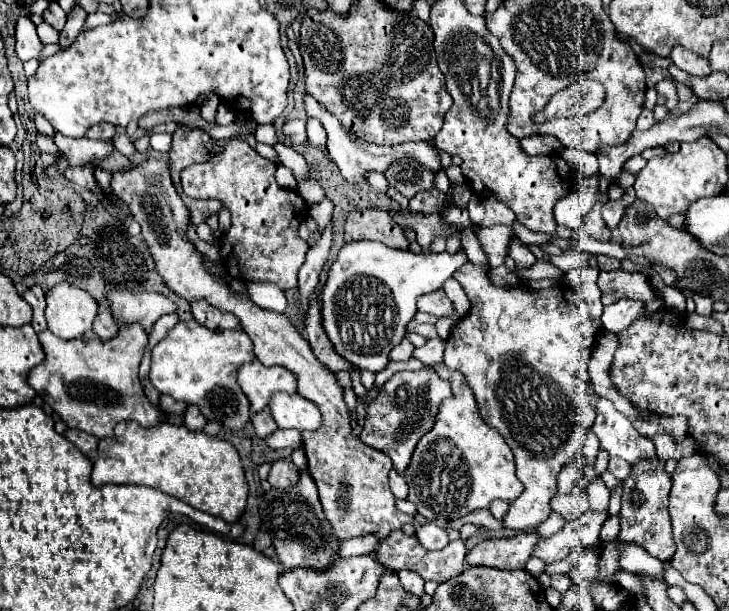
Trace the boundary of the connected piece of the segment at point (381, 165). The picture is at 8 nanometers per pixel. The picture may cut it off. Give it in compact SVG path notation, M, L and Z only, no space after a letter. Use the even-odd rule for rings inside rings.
M305 93L305 111L307 111L307 117L315 117L321 121L323 129L327 131L329 135L329 141L327 141L327 149L329 149L329 157L337 163L341 175L347 179L347 181L355 181L355 183L363 183L365 181L365 173L367 171L385 171L387 165L403 159L403 157L411 157L411 159L417 159L419 163L423 163L425 167L429 167L431 171L439 171L441 163L439 163L439 157L437 157L437 151L433 147L429 147L425 141L421 143L401 143L401 145L395 145L395 147L381 147L381 145L373 145L373 143L367 143L363 139L359 139L359 135L355 137L353 131L347 131L343 125L339 125L339 119L335 119L335 115L331 115L321 103L317 103L317 99L313 99L309 93Z

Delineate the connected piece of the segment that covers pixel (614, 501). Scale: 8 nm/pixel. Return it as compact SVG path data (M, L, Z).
M620 483L611 493L609 503L609 514L618 516L621 508L621 495L623 493L623 486Z

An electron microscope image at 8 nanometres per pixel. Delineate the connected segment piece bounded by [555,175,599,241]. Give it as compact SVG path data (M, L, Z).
M595 175L585 181L585 187L563 197L555 205L555 221L561 227L567 227L573 231L573 241L581 241L583 237L587 237L585 225L583 225L583 215L591 209L591 205L595 205L597 185L599 185L599 177Z

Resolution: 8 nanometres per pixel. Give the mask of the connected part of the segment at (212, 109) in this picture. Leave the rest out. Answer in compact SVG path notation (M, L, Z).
M211 95L210 99L201 107L201 116L210 124L215 124L215 116L219 105L216 95Z

